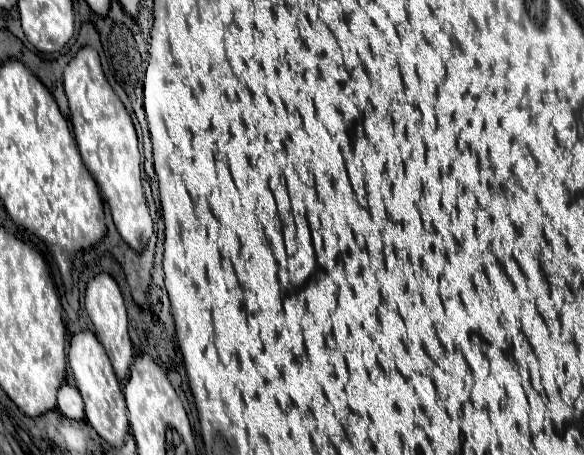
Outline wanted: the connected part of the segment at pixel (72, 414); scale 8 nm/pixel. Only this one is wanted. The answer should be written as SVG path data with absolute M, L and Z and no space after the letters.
M66 383L60 387L60 391L58 391L58 411L68 419L76 419L76 421L84 419L84 403L82 403L82 397L78 395L76 387L70 387Z

